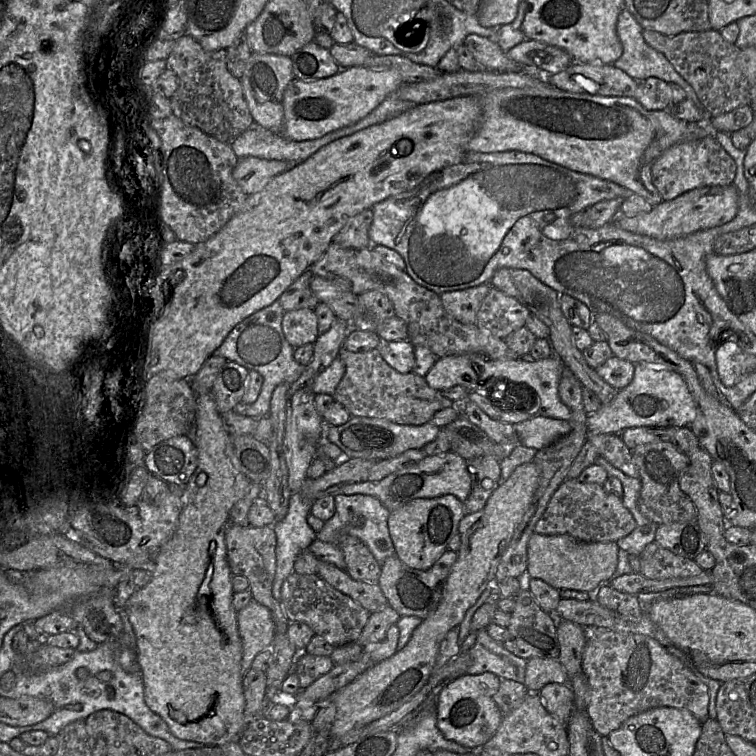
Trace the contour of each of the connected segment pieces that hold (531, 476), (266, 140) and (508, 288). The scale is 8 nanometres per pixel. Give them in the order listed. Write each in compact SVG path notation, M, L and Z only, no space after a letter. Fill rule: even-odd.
M533 462L518 466L507 480L498 485L482 509L467 514L460 520L457 560L443 583L439 605L413 631L404 648L376 663L329 697L336 708L330 730L331 739L340 738L354 728L397 710L428 683L441 642L450 630L460 625L468 609L477 602L489 582L495 580L499 562L532 502L538 480L538 470Z
M253 124L231 140L229 144L238 159L257 157L266 160L301 163L330 142L355 132L357 132L356 126L353 124L317 139L297 142Z
M501 268L494 273L489 283L492 287L518 300L530 313L536 315L548 327L548 340L552 347L552 354L557 356L572 371L584 388L591 390L597 395L601 404L607 404L615 398L618 390L606 383L595 369L587 364L582 351L575 346L572 326L561 310L558 293L554 289L541 282L525 269Z

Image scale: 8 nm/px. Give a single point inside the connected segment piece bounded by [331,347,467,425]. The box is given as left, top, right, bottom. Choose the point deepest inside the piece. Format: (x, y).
(369, 387)

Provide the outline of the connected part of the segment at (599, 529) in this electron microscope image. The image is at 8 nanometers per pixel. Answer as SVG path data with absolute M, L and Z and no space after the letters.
M565 479L552 495L534 532L543 535L569 535L583 542L617 542L629 535L636 527L632 513L623 505L621 498L604 490L603 485L581 483L577 479Z

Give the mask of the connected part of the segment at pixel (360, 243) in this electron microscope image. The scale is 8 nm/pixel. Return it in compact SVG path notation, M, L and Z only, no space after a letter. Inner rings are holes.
M371 208L350 218L344 227L334 236L332 243L352 249L362 249L372 246L368 237L372 219L373 212Z

